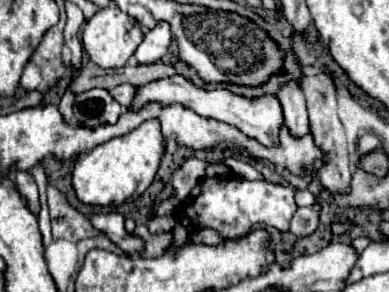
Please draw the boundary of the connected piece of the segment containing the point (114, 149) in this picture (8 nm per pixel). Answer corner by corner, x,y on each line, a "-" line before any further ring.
155,118
143,122
129,134
99,144
85,156
79,156
73,166
71,184
77,200
91,206
111,206
111,204
119,206
133,192
135,192
134,198
138,197
152,184
163,152
165,152
165,140
161,138
161,124

